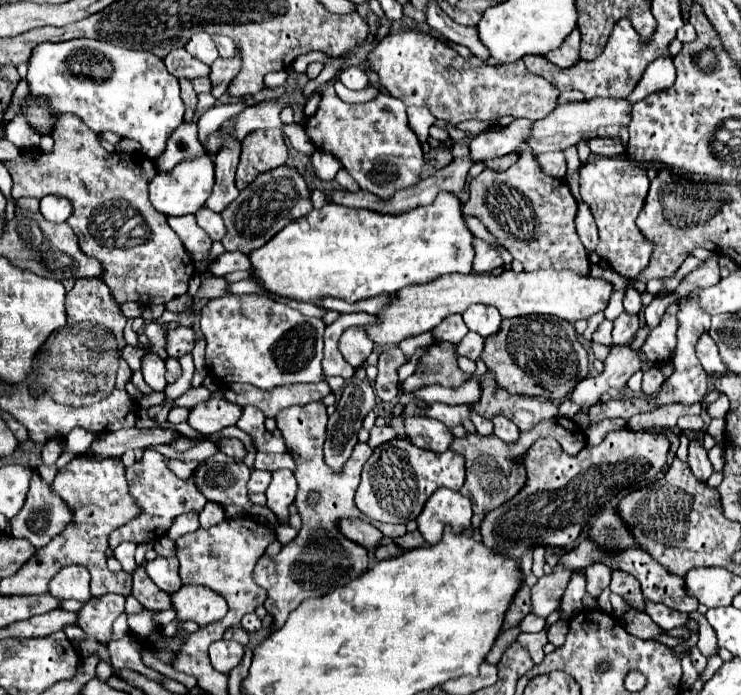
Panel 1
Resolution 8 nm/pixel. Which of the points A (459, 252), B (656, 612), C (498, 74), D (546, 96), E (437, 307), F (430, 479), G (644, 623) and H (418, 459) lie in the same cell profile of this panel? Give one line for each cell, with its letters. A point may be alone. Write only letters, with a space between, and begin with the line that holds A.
A
B
C D
E
F H
G

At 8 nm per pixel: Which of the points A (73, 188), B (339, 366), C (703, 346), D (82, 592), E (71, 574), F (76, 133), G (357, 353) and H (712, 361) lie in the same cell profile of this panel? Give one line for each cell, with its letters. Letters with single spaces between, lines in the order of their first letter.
A F
B
C H
D E
G

